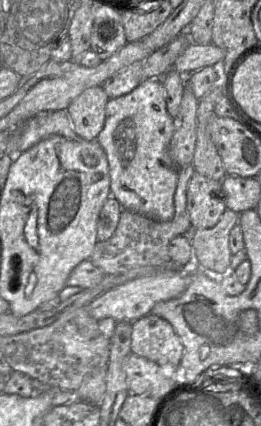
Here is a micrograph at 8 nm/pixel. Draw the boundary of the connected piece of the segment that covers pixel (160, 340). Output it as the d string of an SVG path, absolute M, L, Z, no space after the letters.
M148 314L132 323L131 353L161 366L179 366L183 344L165 319Z

